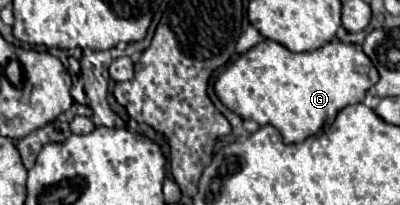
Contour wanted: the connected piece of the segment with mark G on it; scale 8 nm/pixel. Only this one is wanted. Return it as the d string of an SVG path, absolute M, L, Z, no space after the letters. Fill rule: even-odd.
M263 40L253 46L249 52L241 54L215 82L215 92L219 100L239 114L243 120L255 120L261 126L275 126L287 144L303 142L305 138L317 134L325 126L331 126L339 114L349 104L363 102L367 90L379 80L379 72L373 62L367 58L363 50L357 50L353 44L343 44L339 40L331 40L329 44L313 50L295 54L273 40Z

